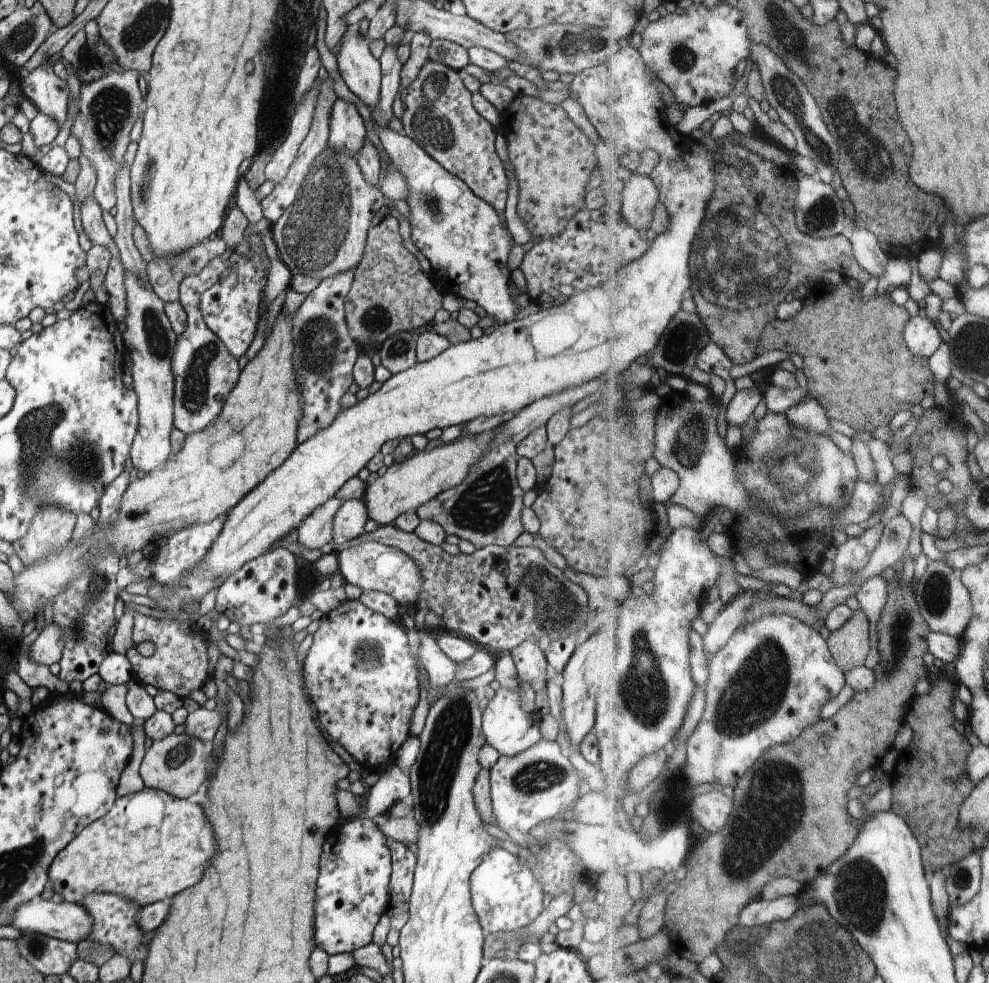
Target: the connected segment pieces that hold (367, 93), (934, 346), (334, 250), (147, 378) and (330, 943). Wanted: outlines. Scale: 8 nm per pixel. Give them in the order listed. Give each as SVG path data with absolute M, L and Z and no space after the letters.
M348 27L337 56L337 65L346 86L372 111L380 102L381 62L374 58L367 38Z
M912 316L912 320L906 328L905 337L916 356L924 358L934 356L944 344L944 336L942 336L940 328L936 326L936 322L932 318L927 316Z
M324 148L300 184L296 200L271 225L278 254L293 275L314 276L321 281L355 269L362 260L368 231L386 197L362 176L357 157Z
M126 271L124 274L126 289L127 313L122 324L122 336L131 357L133 391L137 394L137 410L139 425L136 436L130 447L129 457L134 468L142 472L150 472L160 468L172 450L170 448L170 433L174 414L175 378L172 374L172 355L177 341L177 334L172 330L170 320L166 316L165 303L154 292L149 283L136 278Z
M372 818L343 820L323 844L316 888L315 940L329 955L352 952L373 942L373 932L386 913L392 874L388 837Z

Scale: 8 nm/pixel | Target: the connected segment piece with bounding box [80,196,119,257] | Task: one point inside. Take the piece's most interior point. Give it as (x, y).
(91, 212)

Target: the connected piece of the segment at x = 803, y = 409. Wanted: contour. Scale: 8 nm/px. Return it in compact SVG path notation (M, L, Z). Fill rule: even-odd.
M807 387L805 389L808 396L787 412L790 420L800 424L801 427L812 428L812 431L816 432L833 430L832 419L828 416L828 408L818 398L812 397Z

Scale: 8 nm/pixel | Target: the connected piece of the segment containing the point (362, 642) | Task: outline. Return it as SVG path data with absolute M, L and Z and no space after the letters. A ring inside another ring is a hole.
M359 599L342 602L321 619L313 643L303 660L304 681L319 722L333 742L340 744L366 770L382 770L395 764L397 750L410 738L418 695L419 662L412 656L407 632L393 619L374 612Z

